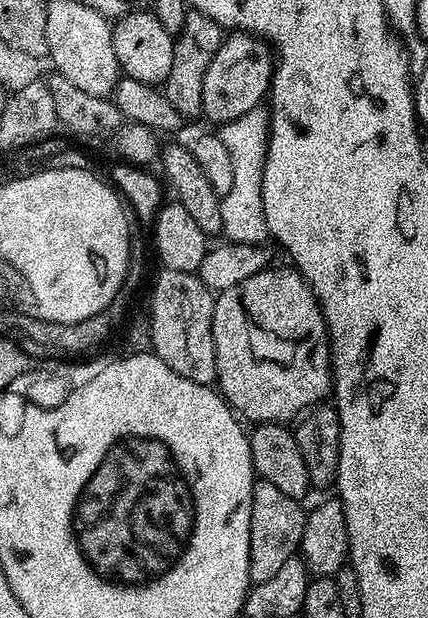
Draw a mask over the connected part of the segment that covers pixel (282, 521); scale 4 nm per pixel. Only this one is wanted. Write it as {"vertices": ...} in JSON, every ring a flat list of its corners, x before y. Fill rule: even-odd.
{"vertices":[[258,479,251,498,251,542,249,543,250,585,267,582,283,567,287,558,298,555,303,538,306,509,302,501,287,498,271,482]]}

